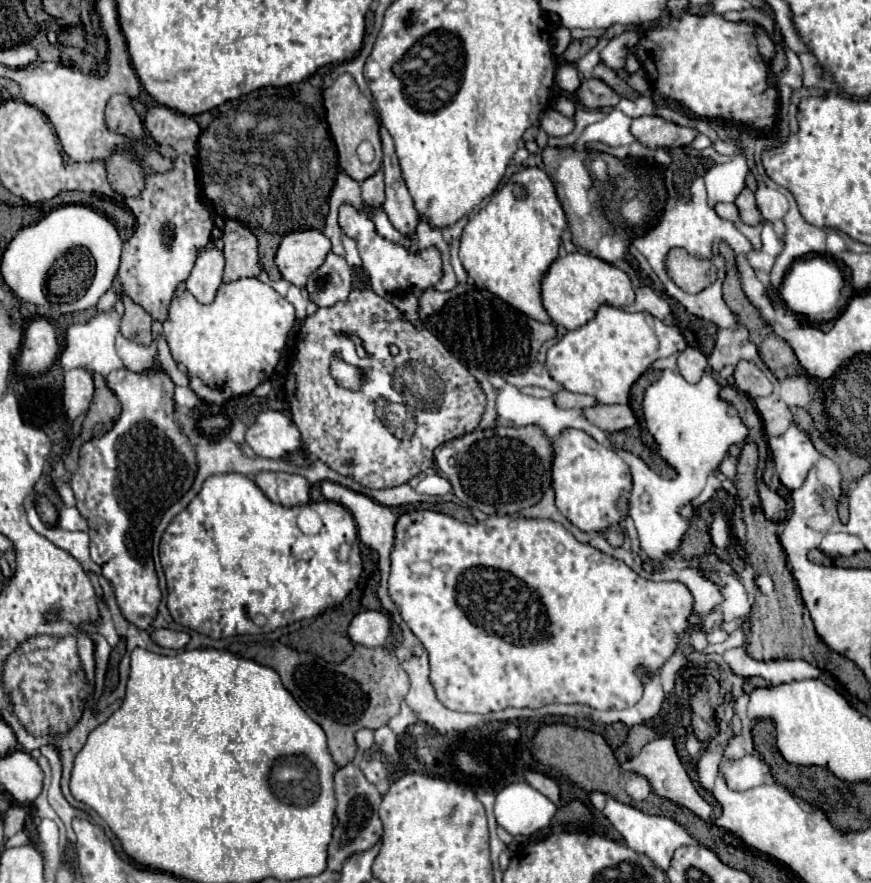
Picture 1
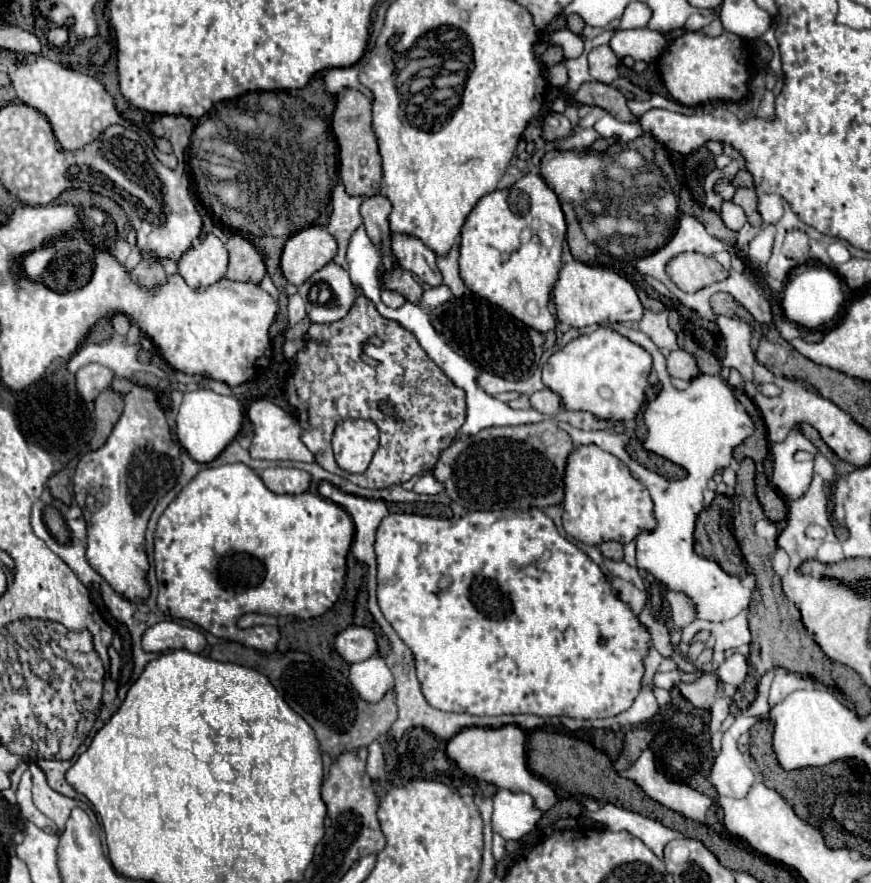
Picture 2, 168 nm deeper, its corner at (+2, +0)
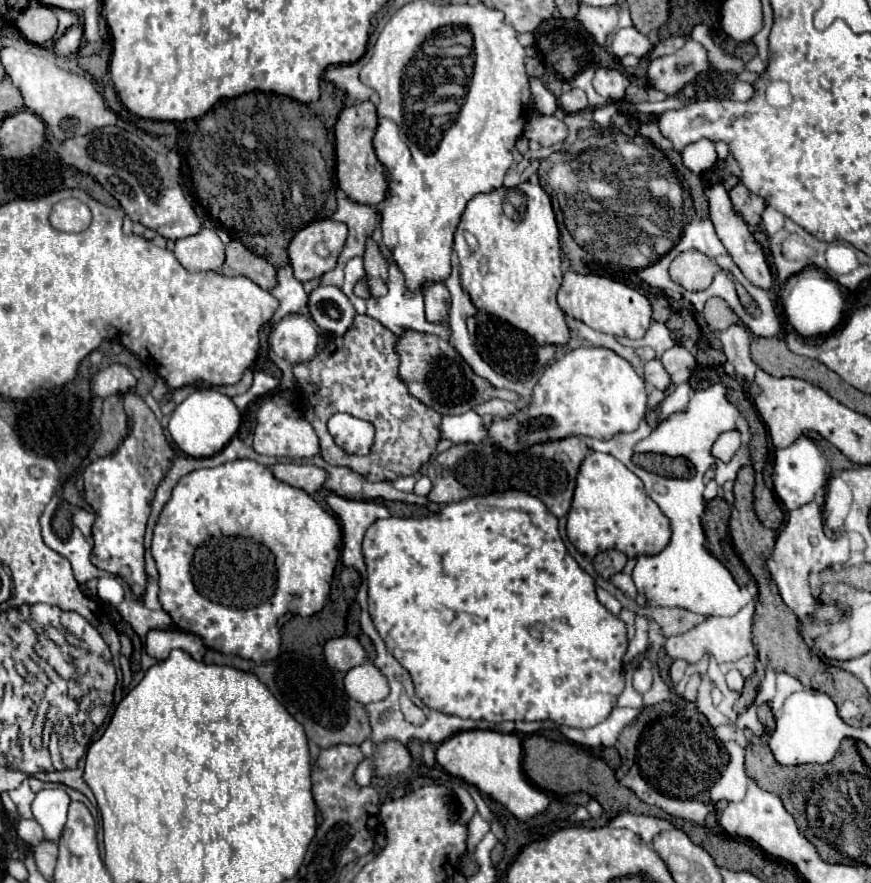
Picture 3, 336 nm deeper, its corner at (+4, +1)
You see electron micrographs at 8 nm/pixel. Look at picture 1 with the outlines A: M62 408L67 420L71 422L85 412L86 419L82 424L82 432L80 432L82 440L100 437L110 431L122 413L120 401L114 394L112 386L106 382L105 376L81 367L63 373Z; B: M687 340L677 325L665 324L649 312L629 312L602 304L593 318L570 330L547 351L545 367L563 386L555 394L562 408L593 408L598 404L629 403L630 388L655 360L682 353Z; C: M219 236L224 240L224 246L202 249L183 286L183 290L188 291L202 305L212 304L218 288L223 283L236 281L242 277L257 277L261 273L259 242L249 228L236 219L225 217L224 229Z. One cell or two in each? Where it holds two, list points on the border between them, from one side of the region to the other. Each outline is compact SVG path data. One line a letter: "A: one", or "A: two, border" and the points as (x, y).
A: two, border (91, 372), (94, 390), (85, 413)
B: two, border (563, 389), (591, 394), (599, 403)
C: two, border (221, 247), (224, 260), (223, 282)

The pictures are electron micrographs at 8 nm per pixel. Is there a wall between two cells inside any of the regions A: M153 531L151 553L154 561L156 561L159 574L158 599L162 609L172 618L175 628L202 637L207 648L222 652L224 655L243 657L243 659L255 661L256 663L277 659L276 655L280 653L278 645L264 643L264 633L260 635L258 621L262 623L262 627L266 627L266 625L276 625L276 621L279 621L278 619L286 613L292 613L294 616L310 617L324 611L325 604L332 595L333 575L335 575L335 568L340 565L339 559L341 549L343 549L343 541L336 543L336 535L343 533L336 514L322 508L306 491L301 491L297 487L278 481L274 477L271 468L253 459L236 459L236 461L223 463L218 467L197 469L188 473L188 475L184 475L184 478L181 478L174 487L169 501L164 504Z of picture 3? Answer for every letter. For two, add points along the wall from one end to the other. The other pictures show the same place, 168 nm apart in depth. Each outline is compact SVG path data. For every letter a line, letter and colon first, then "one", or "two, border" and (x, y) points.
A: one

